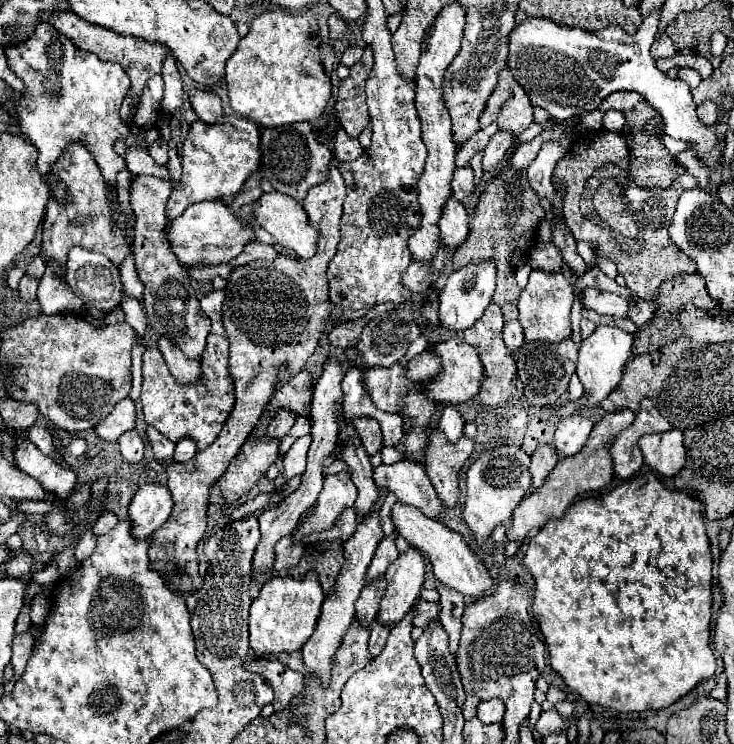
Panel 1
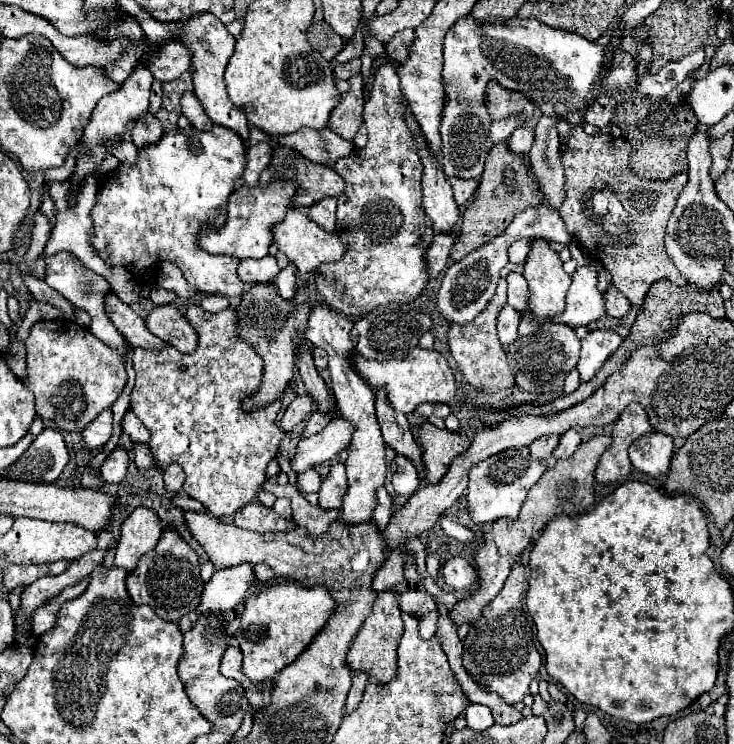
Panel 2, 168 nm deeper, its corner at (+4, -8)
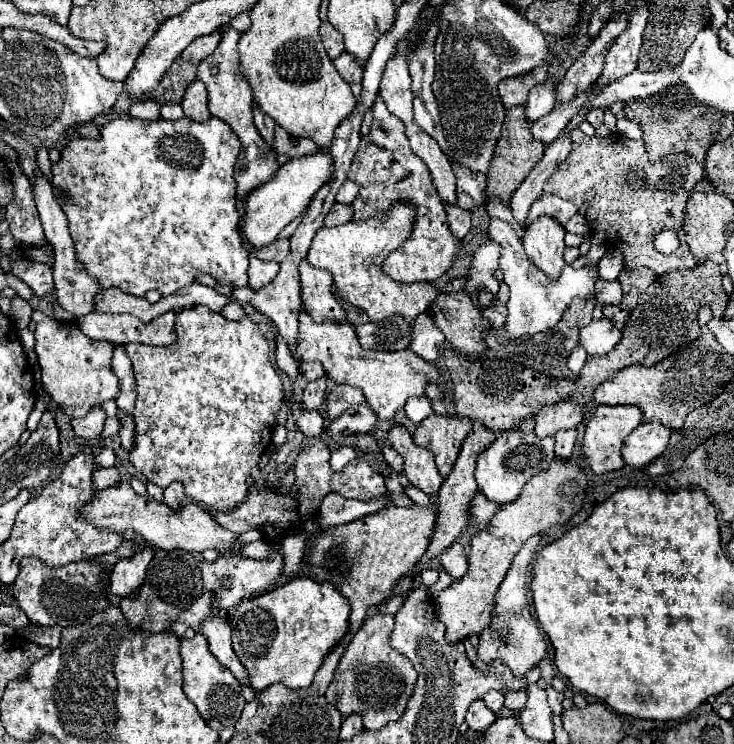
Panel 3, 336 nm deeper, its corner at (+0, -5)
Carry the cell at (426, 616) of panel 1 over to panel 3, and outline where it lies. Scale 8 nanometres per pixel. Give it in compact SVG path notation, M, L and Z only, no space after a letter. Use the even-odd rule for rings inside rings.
M489 690L485 696L483 696L483 702L493 710L495 715L498 717L499 712L503 710L503 694L501 692L497 692L497 690Z

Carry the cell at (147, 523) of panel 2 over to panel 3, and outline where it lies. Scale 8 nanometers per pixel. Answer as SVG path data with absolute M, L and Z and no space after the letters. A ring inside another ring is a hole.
M141 544L131 558L121 558L111 570L111 594L127 596L137 590L145 580L147 564L153 558L153 548L149 544Z

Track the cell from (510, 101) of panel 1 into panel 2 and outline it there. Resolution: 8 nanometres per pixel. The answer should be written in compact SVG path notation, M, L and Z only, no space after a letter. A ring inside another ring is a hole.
M497 81L489 83L487 89L487 109L491 113L491 119L505 119L511 117L513 113L525 113L525 119L533 115L533 101L525 97L519 91L505 89L497 85Z

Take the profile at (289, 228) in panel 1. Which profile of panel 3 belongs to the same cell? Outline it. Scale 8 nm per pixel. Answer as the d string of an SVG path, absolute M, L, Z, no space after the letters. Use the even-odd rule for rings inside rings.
M401 202L393 206L387 216L371 218L367 222L353 220L335 228L323 226L313 238L307 260L315 268L329 270L341 298L365 310L369 314L369 320L379 322L393 314L401 314L405 316L405 320L415 320L435 300L435 288L431 284L397 284L381 270L381 262L389 256L389 252L393 252L409 236L413 218L415 208L407 202Z

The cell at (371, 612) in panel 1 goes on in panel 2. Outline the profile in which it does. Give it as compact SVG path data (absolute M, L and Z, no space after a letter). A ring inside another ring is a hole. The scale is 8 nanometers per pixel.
M401 549L401 553L387 557L387 563L377 571L377 577L373 581L373 589L387 591L387 589L397 587L405 579L405 575L403 575L403 571L405 571L405 553L407 553L407 549Z

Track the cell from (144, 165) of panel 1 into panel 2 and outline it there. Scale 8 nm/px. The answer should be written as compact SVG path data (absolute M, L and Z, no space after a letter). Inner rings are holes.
M121 139L121 141L111 141L111 155L115 155L119 161L127 161L127 163L135 163L137 159L137 147L127 141L127 139Z

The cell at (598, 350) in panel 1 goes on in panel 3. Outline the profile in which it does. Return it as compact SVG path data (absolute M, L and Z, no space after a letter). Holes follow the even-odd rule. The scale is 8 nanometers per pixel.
M607 318L589 322L579 336L579 346L587 350L589 356L607 354L621 340L621 330L617 330Z

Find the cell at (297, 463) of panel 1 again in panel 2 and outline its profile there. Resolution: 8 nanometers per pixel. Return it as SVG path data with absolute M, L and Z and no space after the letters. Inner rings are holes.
M339 415L319 433L301 439L297 445L297 451L295 451L295 459L291 463L293 471L301 473L305 469L311 469L315 465L321 465L321 463L333 459L337 453L341 453L343 449L349 447L353 429L355 427Z

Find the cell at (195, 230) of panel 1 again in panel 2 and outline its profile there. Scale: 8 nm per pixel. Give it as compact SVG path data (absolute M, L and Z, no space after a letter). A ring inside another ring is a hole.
M271 181L267 185L257 183L255 187L249 185L241 185L239 189L235 189L229 197L229 205L227 205L227 223L223 229L213 231L213 229L201 229L201 237L199 237L199 245L203 245L205 251L209 253L227 253L239 259L261 259L269 253L269 245L273 243L273 225L281 223L285 219L285 213L293 207L293 197L297 193L297 183L295 181Z

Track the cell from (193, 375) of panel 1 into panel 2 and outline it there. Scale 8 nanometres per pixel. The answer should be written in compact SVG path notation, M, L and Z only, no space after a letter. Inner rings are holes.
M107 291L107 295L105 295L105 313L107 313L109 321L119 329L119 333L133 347L143 347L143 349L149 349L149 351L157 351L157 349L161 349L165 345L163 341L153 337L145 329L143 319L111 291Z

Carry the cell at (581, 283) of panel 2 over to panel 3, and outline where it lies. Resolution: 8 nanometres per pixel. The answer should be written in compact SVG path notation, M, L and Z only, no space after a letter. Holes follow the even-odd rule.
M491 218L489 238L503 246L499 268L503 270L503 280L509 286L509 302L507 302L509 318L507 318L505 328L511 338L529 336L529 334L537 334L537 332L553 328L561 320L563 312L569 308L573 298L577 298L577 296L583 300L595 298L595 282L599 280L599 266L597 264L585 266L585 268L565 266L561 276L557 280L551 280L549 276L545 276L541 270L537 270L529 262L521 240L517 238L517 234L511 230L511 226L507 222L501 222L499 218Z

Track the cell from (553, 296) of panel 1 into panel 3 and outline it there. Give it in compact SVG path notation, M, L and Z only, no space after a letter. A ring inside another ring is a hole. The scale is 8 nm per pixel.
M541 216L533 220L529 230L525 230L523 236L523 246L529 256L529 260L549 274L549 278L559 278L561 270L565 268L563 260L563 234L565 228L553 222L549 216Z

